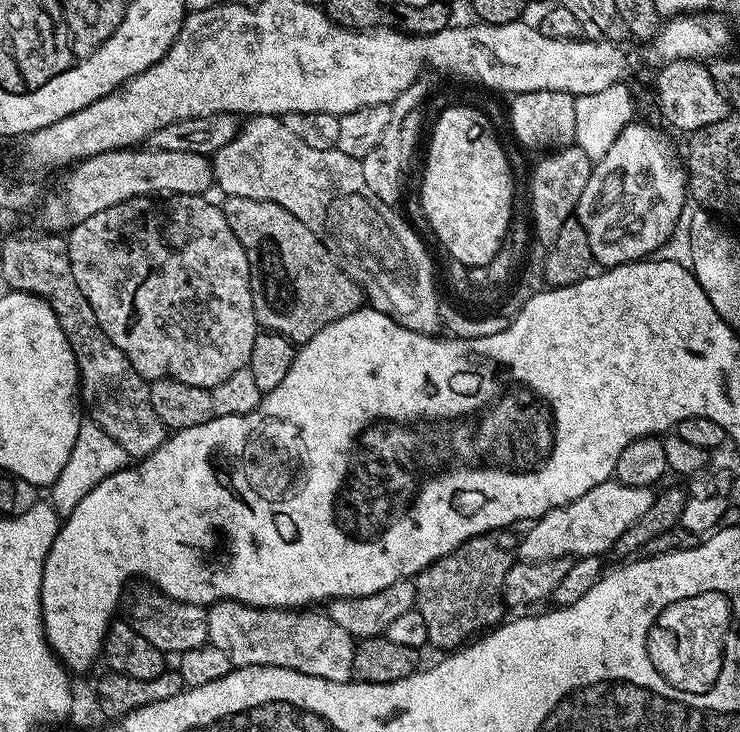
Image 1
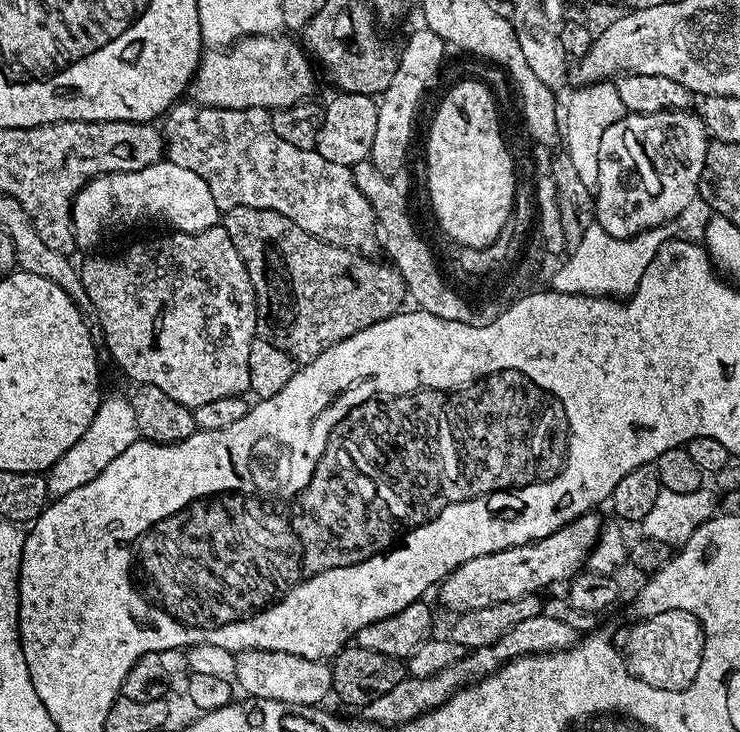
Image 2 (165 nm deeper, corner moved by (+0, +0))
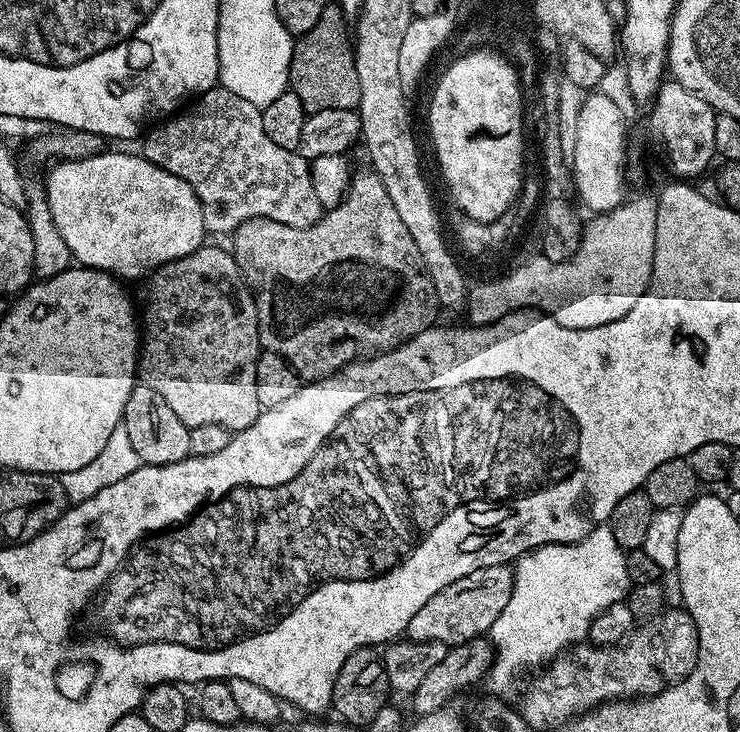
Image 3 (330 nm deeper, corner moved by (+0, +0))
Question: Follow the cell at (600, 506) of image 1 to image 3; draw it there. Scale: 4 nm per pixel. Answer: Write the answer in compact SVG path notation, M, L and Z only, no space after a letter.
M506 564L479 568L474 574L466 574L466 578L458 578L458 582L450 582L450 586L438 590L422 610L411 613L407 639L453 646L491 633L498 614L502 614L506 602L510 602L513 583L513 569Z

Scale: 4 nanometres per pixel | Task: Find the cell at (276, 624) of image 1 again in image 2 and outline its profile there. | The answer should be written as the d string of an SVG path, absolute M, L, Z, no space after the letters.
M238 652L235 657L234 680L239 691L241 688L245 692L245 697L277 700L285 706L299 706L304 709L311 704L320 704L327 696L333 695L331 663L323 660L303 660L300 656L291 656L285 652Z

